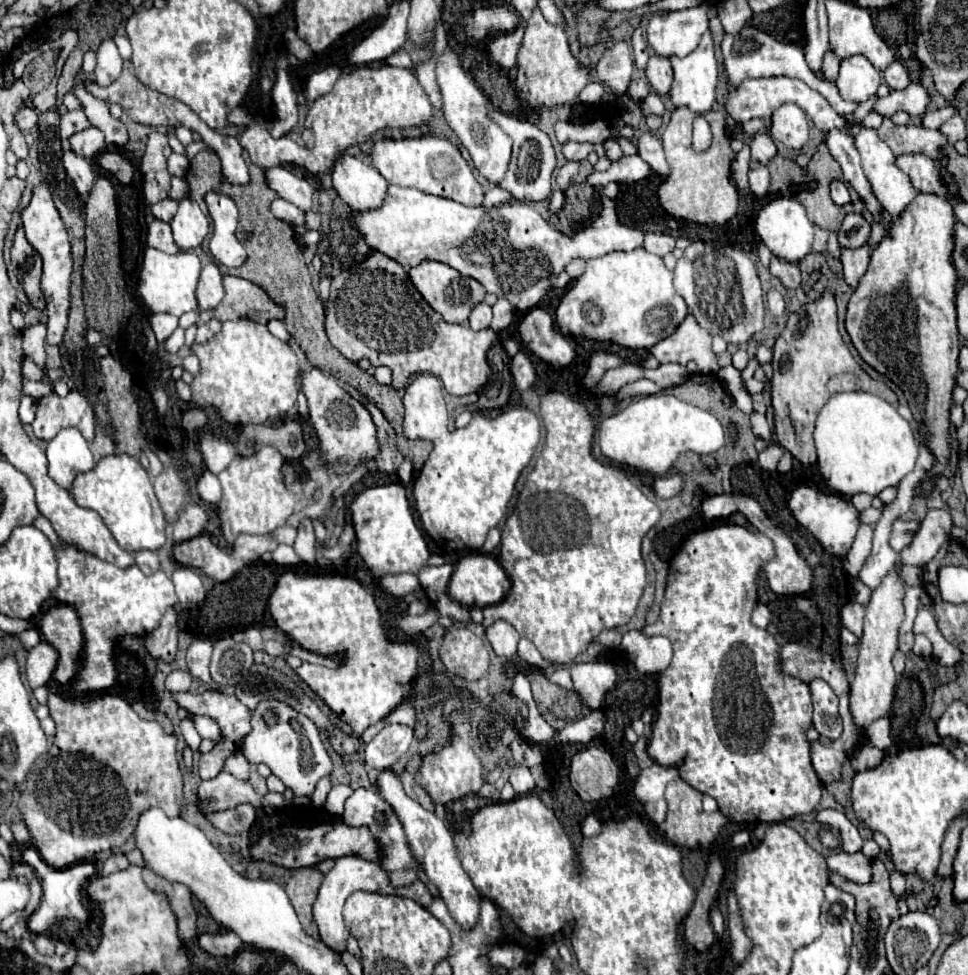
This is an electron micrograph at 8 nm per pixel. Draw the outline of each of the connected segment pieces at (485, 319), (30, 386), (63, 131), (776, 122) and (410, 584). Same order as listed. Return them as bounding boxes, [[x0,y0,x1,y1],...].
[[469,302,491,330],[22,378,53,400],[59,110,91,140],[769,102,809,150],[383,574,421,594]]

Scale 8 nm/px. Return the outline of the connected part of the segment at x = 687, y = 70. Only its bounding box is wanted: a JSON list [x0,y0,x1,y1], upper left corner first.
[669,32,717,114]

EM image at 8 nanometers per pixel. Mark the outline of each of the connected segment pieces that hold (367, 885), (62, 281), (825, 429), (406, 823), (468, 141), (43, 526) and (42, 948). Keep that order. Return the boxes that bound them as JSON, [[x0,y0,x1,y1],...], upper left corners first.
[[313,856,433,954],[21,182,73,346],[813,392,919,500],[377,772,479,928],[435,46,513,184],[33,516,57,544],[33,934,55,954]]

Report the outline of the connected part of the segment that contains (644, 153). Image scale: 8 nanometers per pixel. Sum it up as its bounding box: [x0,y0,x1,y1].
[637,132,669,176]

